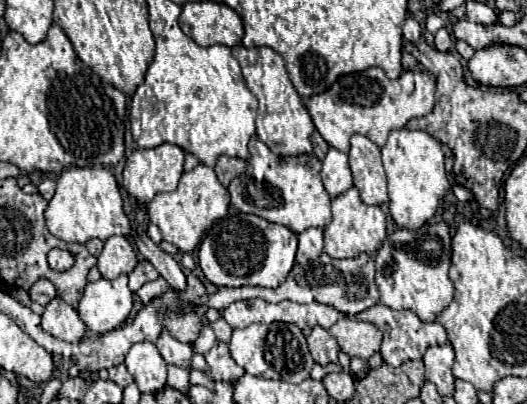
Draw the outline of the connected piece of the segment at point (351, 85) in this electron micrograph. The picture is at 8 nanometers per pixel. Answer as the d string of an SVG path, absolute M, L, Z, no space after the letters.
M369 67L359 73L341 75L327 91L311 95L305 107L313 119L315 129L321 137L343 153L349 151L351 135L359 133L369 137L377 147L383 147L389 131L405 127L413 117L431 113L435 105L435 85L425 71L403 71L399 79L389 79L383 69Z

